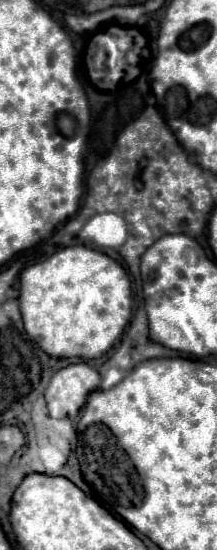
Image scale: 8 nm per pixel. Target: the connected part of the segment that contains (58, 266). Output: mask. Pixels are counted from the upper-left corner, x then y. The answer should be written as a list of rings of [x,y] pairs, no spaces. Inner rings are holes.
[[[69,246],[47,260],[27,266],[19,276],[21,294],[19,306],[25,322],[25,332],[45,350],[49,356],[57,358],[99,358],[105,354],[115,340],[123,334],[131,318],[131,282],[121,264],[103,252],[91,250],[87,246]]]

